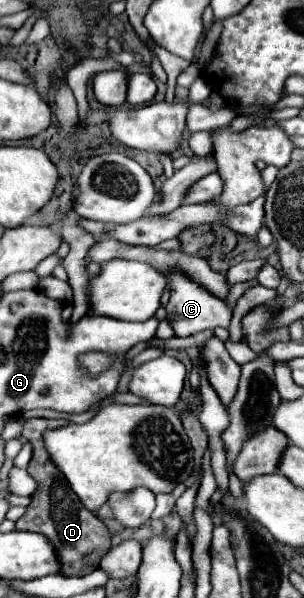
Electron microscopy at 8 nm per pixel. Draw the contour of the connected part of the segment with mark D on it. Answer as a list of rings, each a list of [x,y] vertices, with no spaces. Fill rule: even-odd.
[[[28,419],[24,423],[22,437],[26,437],[32,445],[32,459],[30,459],[26,471],[34,477],[38,487],[32,495],[30,505],[26,507],[26,513],[16,521],[16,529],[34,531],[34,533],[42,533],[44,537],[48,537],[48,541],[54,545],[58,561],[60,561],[60,575],[82,577],[86,573],[92,573],[98,567],[98,563],[84,565],[82,559],[88,553],[104,555],[110,549],[110,533],[108,533],[106,525],[92,511],[88,511],[76,499],[72,499],[72,489],[68,487],[68,483],[64,483],[64,475],[60,475],[60,471],[56,471],[56,467],[52,467],[52,463],[48,463],[48,453],[44,451],[40,435],[46,429],[60,427],[64,423],[66,423],[64,419]],[[100,535],[102,535],[102,545],[98,543]]]

